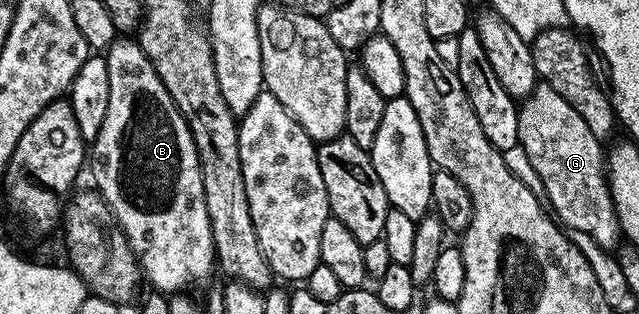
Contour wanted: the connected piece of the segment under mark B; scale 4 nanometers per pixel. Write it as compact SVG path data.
M127 35L120 36L105 50L105 56L109 67L109 111L105 111L105 123L101 123L101 131L89 149L89 169L91 165L91 173L95 176L94 188L107 202L111 213L115 216L115 221L123 229L129 247L134 251L135 258L139 261L142 276L145 281L151 284L150 288L164 295L175 295L180 291L187 291L190 285L205 280L210 275L211 268L214 270L217 265L211 224L209 223L209 215L205 211L205 187L201 183L201 167L199 166L197 147L193 143L193 135L189 131L186 119L180 115L169 91L165 91L165 83L161 83L153 63L149 63L145 51L141 51L138 40Z

